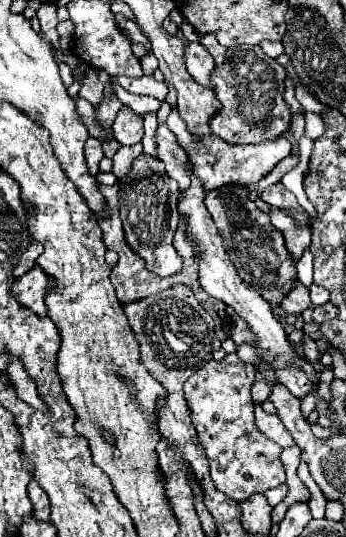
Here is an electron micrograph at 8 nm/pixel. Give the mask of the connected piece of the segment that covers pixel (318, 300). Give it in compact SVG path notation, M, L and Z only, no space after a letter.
M312 285L309 287L310 298L315 306L321 306L330 300L330 293L325 288Z

